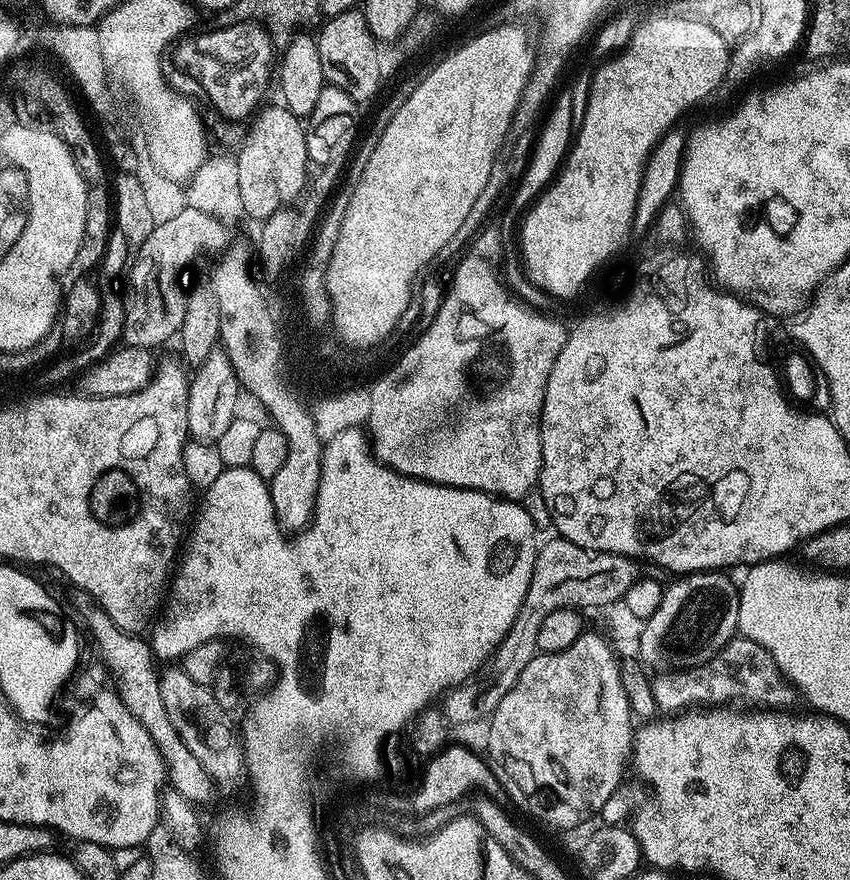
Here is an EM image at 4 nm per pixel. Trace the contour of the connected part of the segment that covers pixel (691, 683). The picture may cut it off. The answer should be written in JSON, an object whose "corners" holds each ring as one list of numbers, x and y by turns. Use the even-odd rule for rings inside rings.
{"corners":[[741,635,732,639,711,662,700,668,657,675,652,680,652,689,657,709,664,714,684,714,699,709,699,704,728,706,731,700,756,710,788,710,798,697,792,681,785,676,771,654,758,642]]}

